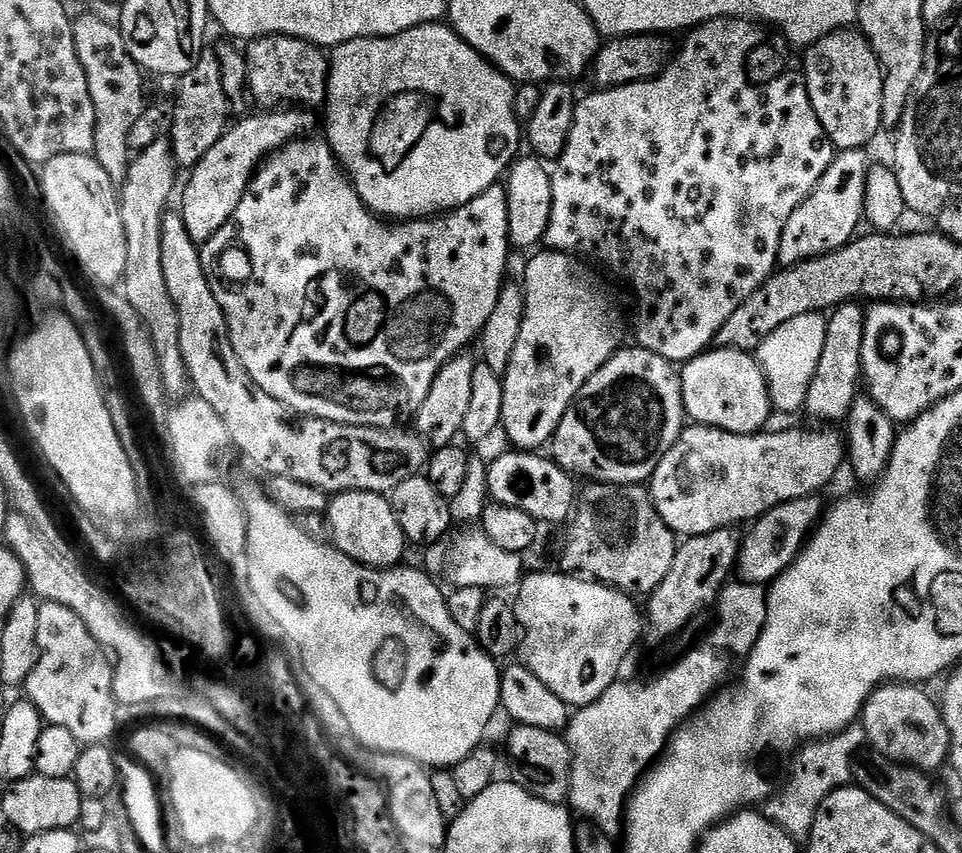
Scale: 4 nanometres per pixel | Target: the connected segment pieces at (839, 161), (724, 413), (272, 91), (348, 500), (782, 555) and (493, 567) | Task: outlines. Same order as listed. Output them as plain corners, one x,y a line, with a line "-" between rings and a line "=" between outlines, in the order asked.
862,148
837,151
826,174
818,178
818,186
814,186
814,190
801,202
798,210
790,214
782,230
776,255
780,268
793,268
796,264
825,256
852,243
857,235
856,227
864,220
866,174
870,167
868,154
=
718,348
705,350
694,359
687,361
680,372
682,394
684,395
684,410
689,421
709,428
721,428
734,434
759,432
772,416
774,397
769,389
764,371
760,369
759,359
753,353
739,352
737,348
=
257,36
246,48
248,90
261,109
276,110
281,106
303,106
316,110
328,99
329,57
325,49
309,40
293,36
=
337,492
328,501
326,513
330,540
350,559
368,568
395,568
406,549
404,531
394,518
391,499
379,492
=
814,495
779,504
749,527
750,532
741,539
736,567
742,580
769,585
796,560
823,515
824,505
820,499
819,495
=
468,526
460,533
455,533
456,541
443,552
443,547
432,546
427,549
428,565
427,571
437,574
444,568
444,560
448,563
449,585
461,588
462,586
478,586
485,590
504,590
519,585
522,577
525,575
524,568
525,557
518,552
502,550
502,546
492,542
484,533
483,527

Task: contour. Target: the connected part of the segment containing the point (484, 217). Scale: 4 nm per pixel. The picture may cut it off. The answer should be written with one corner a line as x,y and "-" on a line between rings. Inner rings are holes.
316,138
291,140
287,146
267,157
256,169
242,202
238,202
238,210
234,210
234,214
224,223
222,230
218,230
218,234
214,234
202,245
202,270
206,270
210,290
214,290
214,298
218,298
222,314
226,314
230,342
234,342
234,354
238,354
250,378
254,378
254,382
262,386
262,390
266,390
270,398
278,398
278,402
302,416
317,416
323,420
343,424
386,428
395,425
399,421
396,420
399,416
415,417
422,402
426,402
426,394
430,394
430,386
438,370
442,370
447,360
461,355
467,349
464,347
479,337
490,314
494,314
498,294
506,282
510,251
507,190
503,183
497,182
464,208
437,214
431,218
389,222
364,205
356,192
356,187
352,185
352,181
348,179
339,160
333,154
327,139
312,139

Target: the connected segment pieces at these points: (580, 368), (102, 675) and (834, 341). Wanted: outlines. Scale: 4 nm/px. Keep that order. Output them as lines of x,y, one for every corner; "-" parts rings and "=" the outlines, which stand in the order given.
543,250
533,255
526,266
524,290
524,317
518,346
510,354
510,366
503,374
502,432
513,440
520,450
540,450
551,441
558,430
572,400
586,386
586,382
609,358
619,352
624,340
624,320
604,301
600,280
583,259
566,252
=
49,600
43,601
38,610
36,665
28,675
26,696
45,721
54,726
66,726
66,730
70,730
70,734
74,734
74,738
78,738
84,746
111,741
111,736
116,732
116,711
118,711
115,682
116,670
113,657
97,642
94,634
90,634
86,622
74,610
70,610
70,606
62,606
58,602
=
849,302
831,309
830,315
827,317
826,343
822,345
822,358
818,358
818,370
814,370
814,378
810,382
806,398
802,402
802,408
805,408
816,419
813,421
843,421
861,391
864,371
862,338
866,330
865,315
866,308
863,303

